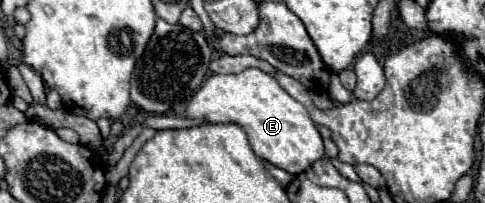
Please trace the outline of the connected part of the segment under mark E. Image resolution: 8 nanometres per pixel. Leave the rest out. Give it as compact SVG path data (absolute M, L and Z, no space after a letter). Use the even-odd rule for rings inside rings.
M245 69L237 75L211 75L201 85L201 89L191 97L185 115L189 119L203 119L209 123L235 123L235 125L243 127L255 155L291 175L299 175L299 173L307 171L315 161L319 161L325 155L323 139L321 139L319 131L315 129L315 123L311 121L307 109L299 101L295 101L285 89L281 89L273 77L269 77L267 73L263 73L259 69Z

